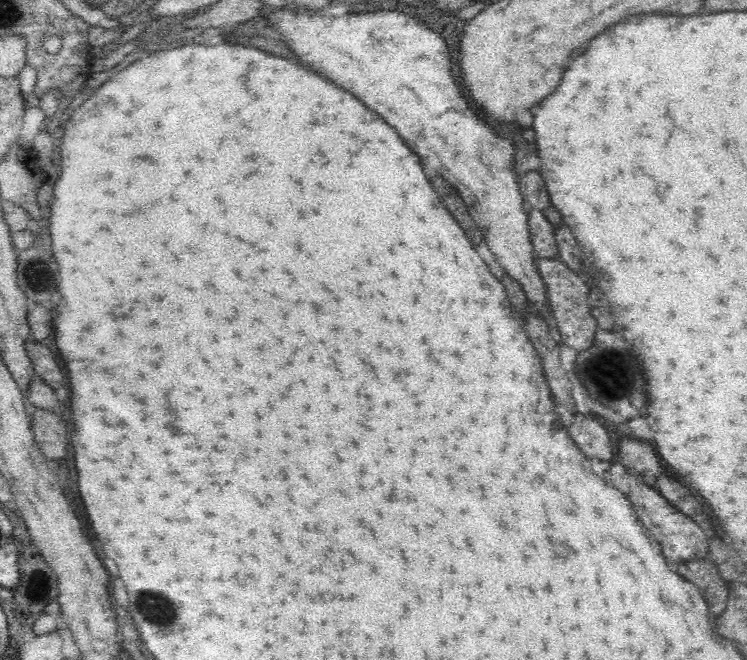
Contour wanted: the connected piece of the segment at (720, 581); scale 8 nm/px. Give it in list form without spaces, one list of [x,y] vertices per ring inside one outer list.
[[[708,559],[684,562],[679,565],[677,573],[699,588],[712,616],[724,614],[728,602],[728,586],[714,563]]]

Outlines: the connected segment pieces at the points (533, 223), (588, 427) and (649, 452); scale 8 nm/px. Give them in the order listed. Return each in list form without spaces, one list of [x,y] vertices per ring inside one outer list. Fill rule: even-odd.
[[[539,210],[528,214],[530,236],[537,258],[558,259],[560,252],[555,239],[557,227],[553,225]]]
[[[578,412],[574,415],[570,436],[588,458],[596,457],[602,462],[612,460],[614,448],[610,436],[606,432],[604,421],[600,418],[584,416]]]
[[[625,437],[619,442],[618,456],[629,473],[656,488],[663,474],[662,464],[647,441]]]

